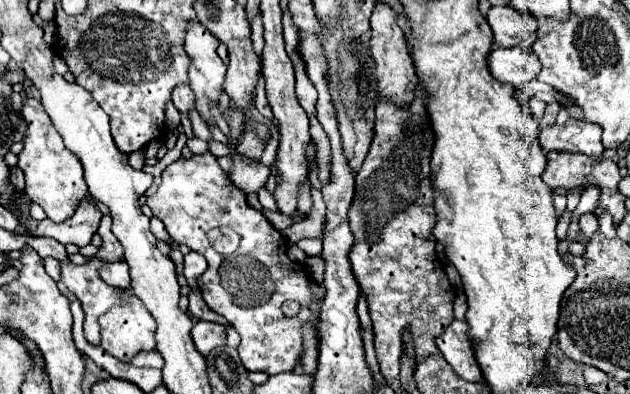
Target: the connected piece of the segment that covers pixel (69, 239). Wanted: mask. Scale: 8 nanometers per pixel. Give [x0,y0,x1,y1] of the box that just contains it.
[33,197,103,247]

